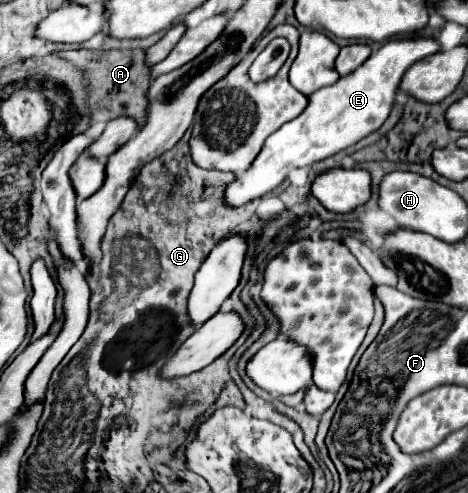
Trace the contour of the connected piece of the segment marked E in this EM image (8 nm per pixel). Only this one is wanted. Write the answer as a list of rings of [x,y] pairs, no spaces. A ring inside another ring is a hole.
[[[434,38],[390,40],[376,54],[372,54],[368,62],[360,66],[360,70],[354,70],[348,78],[340,78],[336,84],[312,94],[306,110],[270,134],[252,166],[244,174],[238,174],[236,182],[226,188],[226,202],[230,206],[242,206],[254,198],[260,198],[274,190],[292,168],[312,166],[314,162],[334,156],[336,152],[376,132],[394,106],[396,88],[400,86],[408,66],[438,50],[440,46]]]

